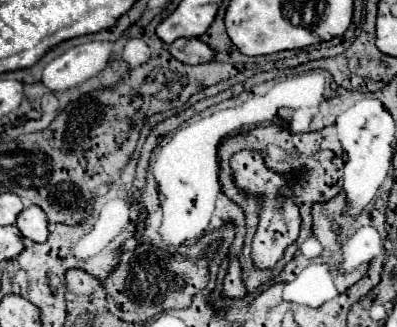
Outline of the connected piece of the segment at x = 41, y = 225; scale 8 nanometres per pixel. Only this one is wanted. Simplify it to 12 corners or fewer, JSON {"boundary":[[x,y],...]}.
{"boundary":[[27,205],[15,225],[35,243],[47,241],[47,217]]}

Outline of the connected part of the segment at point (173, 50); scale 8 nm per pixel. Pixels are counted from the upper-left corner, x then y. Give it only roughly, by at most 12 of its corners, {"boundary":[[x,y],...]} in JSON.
{"boundary":[[177,39],[167,51],[181,63],[211,61],[199,39]]}

